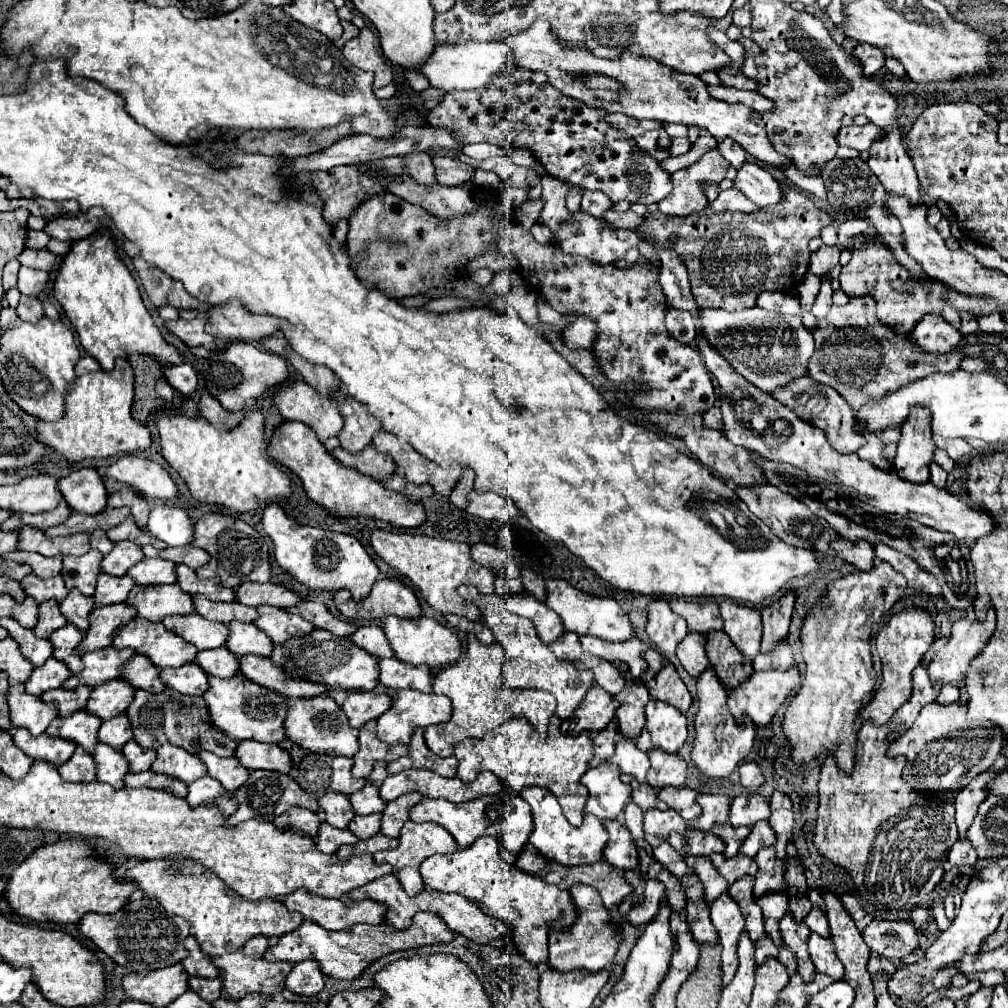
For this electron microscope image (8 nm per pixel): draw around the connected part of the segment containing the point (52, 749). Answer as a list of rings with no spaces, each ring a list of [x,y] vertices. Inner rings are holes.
[[[19,727],[19,729],[13,731],[13,741],[29,757],[49,761],[57,767],[61,763],[65,763],[77,747],[73,741],[65,741],[61,737],[53,737],[53,735],[47,735],[47,733],[33,737],[25,727]]]

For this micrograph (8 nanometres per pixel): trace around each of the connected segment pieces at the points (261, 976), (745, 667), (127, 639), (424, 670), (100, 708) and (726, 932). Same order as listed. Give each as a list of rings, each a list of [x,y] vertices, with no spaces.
[[[253,937],[249,939],[239,951],[229,953],[229,955],[221,955],[221,957],[213,957],[213,963],[217,965],[217,969],[221,971],[221,981],[223,981],[223,999],[241,999],[247,993],[263,993],[263,995],[275,995],[281,993],[285,989],[285,979],[289,975],[289,971],[293,969],[291,963],[269,963],[263,959],[265,951],[269,949],[269,939],[267,937]]]
[[[709,631],[707,657],[727,689],[741,685],[753,673],[753,663],[743,657],[743,653],[733,645],[725,631]]]
[[[139,617],[117,633],[113,645],[117,649],[133,647],[133,651],[147,655],[161,669],[193,663],[197,655],[197,647],[189,645],[173,631],[165,631],[163,623],[153,623]]]
[[[381,659],[379,681],[391,689],[417,689],[421,693],[431,693],[431,669],[425,665],[409,665],[399,659]]]
[[[113,679],[91,691],[91,697],[87,701],[87,711],[103,721],[117,717],[127,711],[129,703],[133,701],[133,695],[135,687],[131,683],[127,683],[125,679]]]
[[[723,891],[711,905],[711,921],[719,931],[719,941],[723,945],[721,953],[721,969],[723,969],[723,985],[727,985],[739,965],[737,959],[737,941],[745,927],[739,905],[731,899],[729,891]]]

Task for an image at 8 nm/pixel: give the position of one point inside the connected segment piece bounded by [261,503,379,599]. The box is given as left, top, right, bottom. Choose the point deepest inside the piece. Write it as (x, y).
(321, 559)

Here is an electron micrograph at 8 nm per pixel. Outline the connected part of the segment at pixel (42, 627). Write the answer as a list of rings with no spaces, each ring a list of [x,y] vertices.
[[[49,599],[49,601],[43,601],[39,605],[39,623],[35,625],[35,635],[37,637],[49,637],[53,631],[57,631],[59,627],[67,625],[67,619],[61,615],[59,611],[59,603]]]

